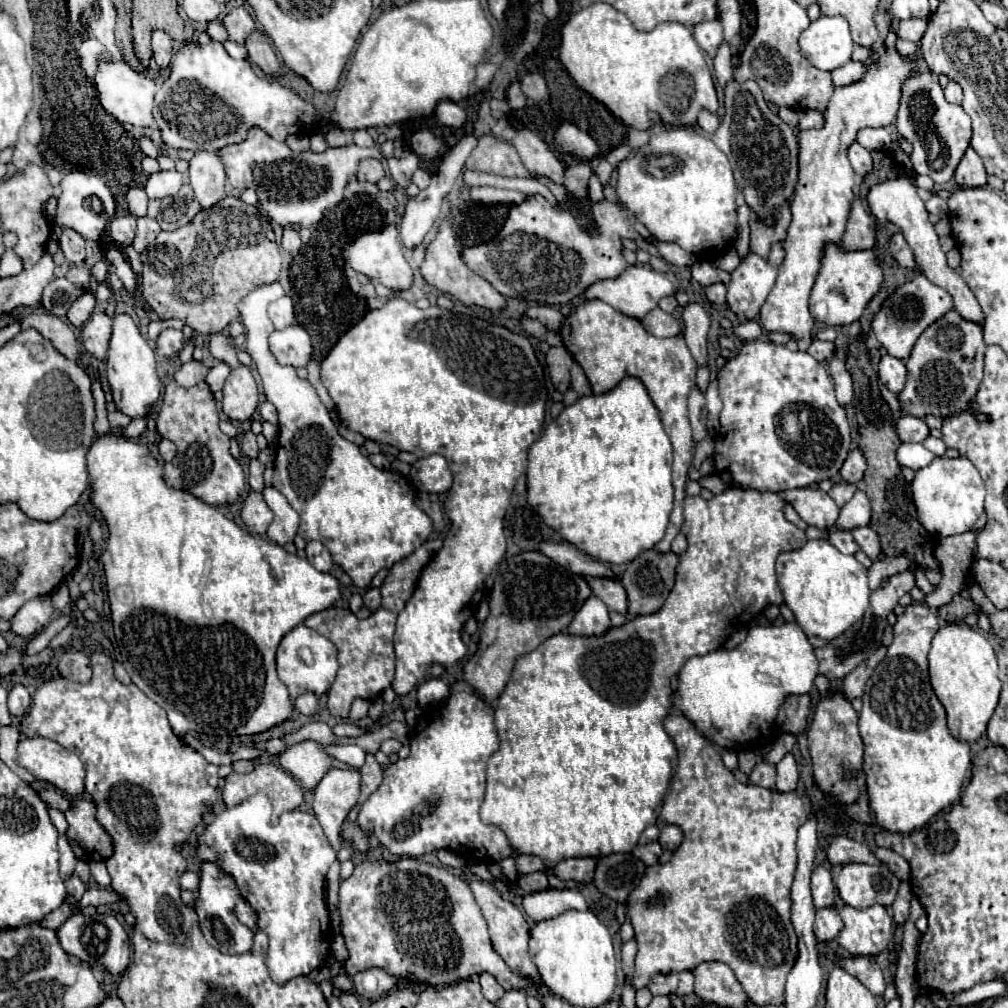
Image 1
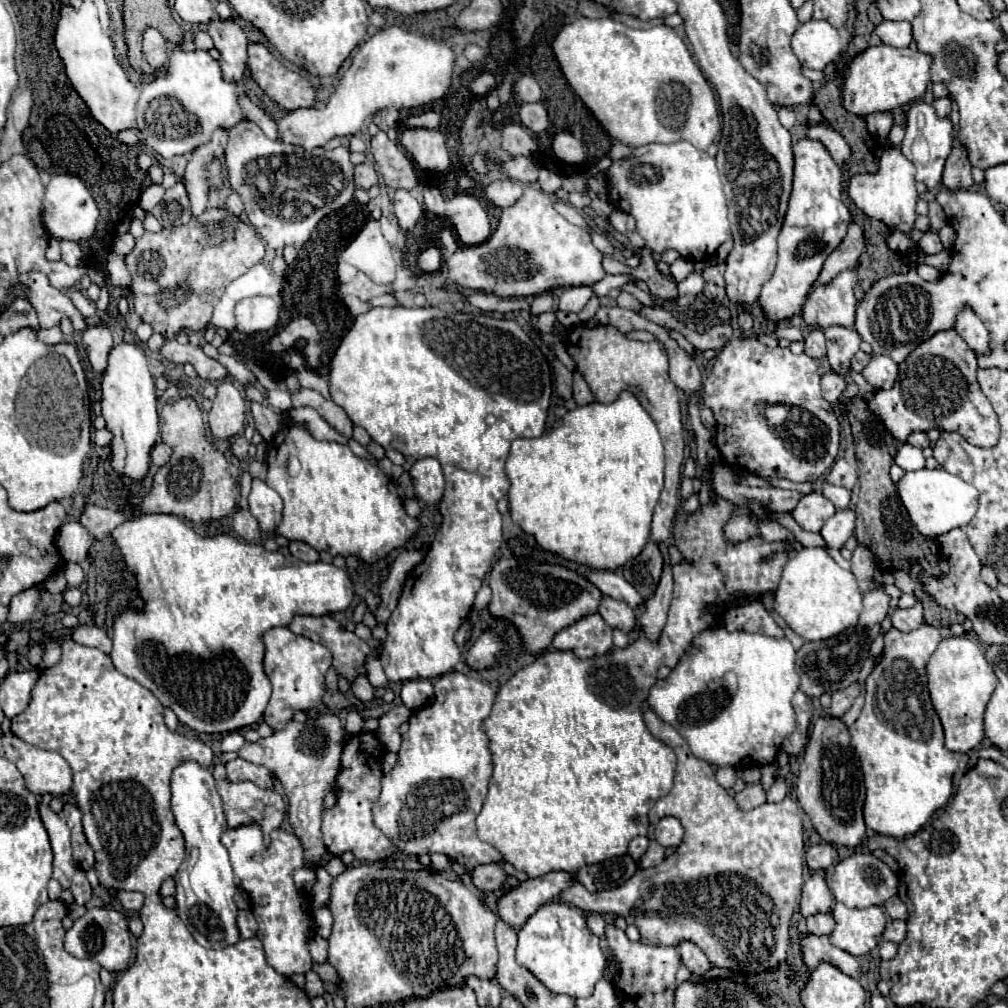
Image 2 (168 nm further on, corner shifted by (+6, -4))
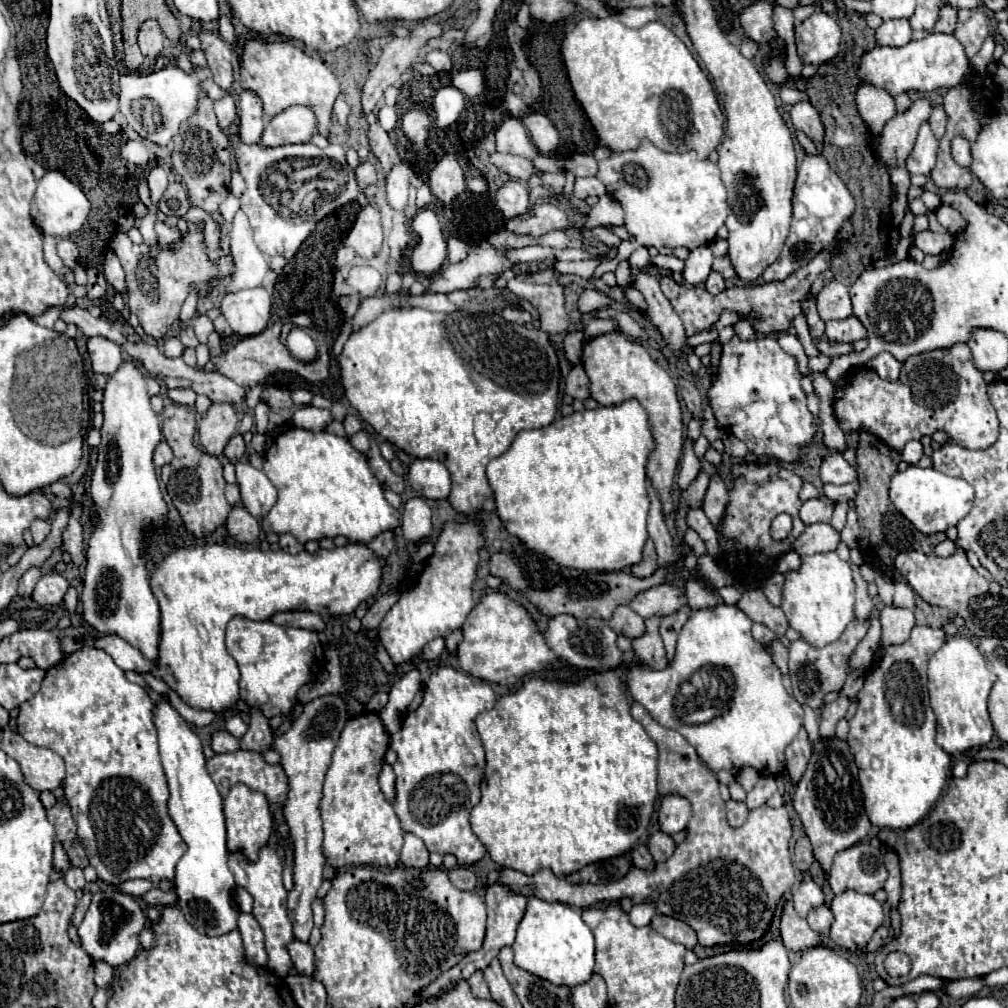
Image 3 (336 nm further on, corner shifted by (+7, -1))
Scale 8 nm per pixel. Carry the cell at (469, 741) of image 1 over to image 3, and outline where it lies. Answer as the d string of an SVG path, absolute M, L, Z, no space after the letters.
M440 666L426 682L422 704L414 712L410 712L402 722L402 728L390 736L390 748L398 754L398 760L392 766L396 774L396 796L392 808L402 822L402 830L422 838L428 852L438 852L442 856L454 854L460 866L470 866L486 856L486 846L470 830L468 818L472 808L480 802L480 782L486 766L484 748L480 744L474 720L480 712L492 708L494 704L496 694L488 682L454 670L452 666Z

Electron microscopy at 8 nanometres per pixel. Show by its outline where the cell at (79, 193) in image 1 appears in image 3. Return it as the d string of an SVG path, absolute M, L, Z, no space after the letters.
M50 170L42 180L38 180L38 188L32 200L32 220L44 234L68 238L88 222L88 214L90 214L90 202L86 194L62 172Z

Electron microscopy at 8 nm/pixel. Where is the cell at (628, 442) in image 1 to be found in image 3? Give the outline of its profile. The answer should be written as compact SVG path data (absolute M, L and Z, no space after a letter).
M630 398L616 406L574 412L540 430L520 432L508 452L488 464L486 476L496 494L498 516L510 534L560 566L612 572L640 562L650 510L646 466L654 448L648 414L638 400Z

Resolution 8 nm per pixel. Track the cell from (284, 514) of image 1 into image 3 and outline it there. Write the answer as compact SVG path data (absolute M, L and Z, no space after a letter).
M236 462L236 478L240 484L244 508L252 516L264 518L278 500L278 494L272 482L266 478L264 472L256 470L248 462Z

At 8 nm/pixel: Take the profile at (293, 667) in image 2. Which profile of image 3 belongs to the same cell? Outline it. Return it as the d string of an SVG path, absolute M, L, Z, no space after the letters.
M232 618L226 628L226 646L240 668L240 694L250 708L258 708L266 718L290 714L298 702L298 690L312 682L324 666L324 650L318 634L302 628L284 628L270 620L254 622Z

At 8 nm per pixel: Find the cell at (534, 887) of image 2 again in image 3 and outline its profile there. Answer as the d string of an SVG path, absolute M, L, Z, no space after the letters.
M496 882L492 886L488 886L486 890L486 906L488 906L488 930L486 930L486 940L484 940L484 946L478 950L478 952L470 952L468 956L464 956L464 960L460 964L456 964L456 968L450 968L448 972L444 972L444 976L440 976L440 980L434 980L428 988L424 988L424 992L420 992L420 996L438 996L440 992L452 988L454 984L458 984L460 980L468 980L476 970L486 970L490 966L490 962L498 956L498 950L502 946L510 946L516 938L516 928L520 924L520 920L524 918L524 912L526 912L526 906L528 906L528 900L532 896L524 894L524 892L518 892L514 888L510 888L508 884L502 884L502 882Z

